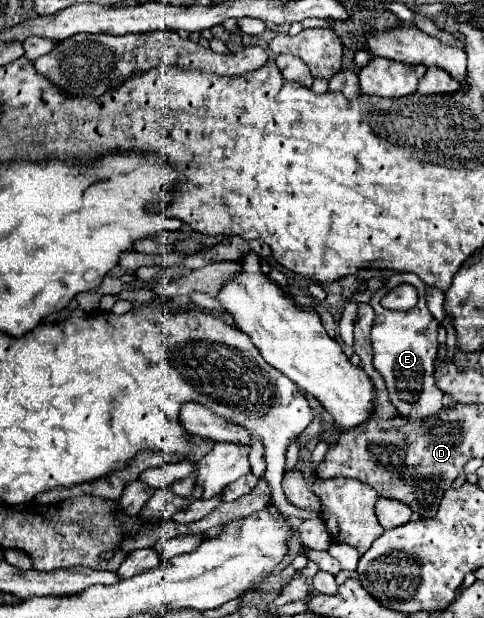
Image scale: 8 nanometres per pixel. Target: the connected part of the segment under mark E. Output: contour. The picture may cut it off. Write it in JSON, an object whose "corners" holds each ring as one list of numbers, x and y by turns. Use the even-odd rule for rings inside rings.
{"corners":[[389,274,383,278,383,286,371,296,369,302,375,310,375,322,371,328,371,342,373,342,373,368,383,376,389,398,399,410,401,418,409,420,425,420,433,414,437,414,443,408,443,392,435,386,435,356,437,356,437,328,439,322,429,314,425,306,425,284,415,274],[399,284,411,284,417,288,419,302,409,312,399,310,387,310,383,308,381,296,383,290,397,288]]}

